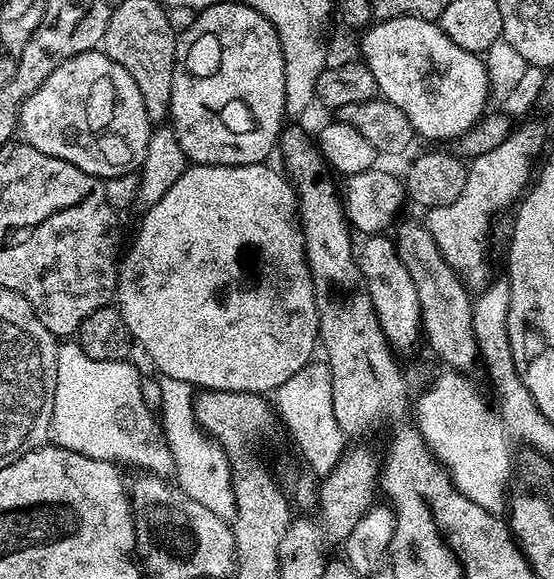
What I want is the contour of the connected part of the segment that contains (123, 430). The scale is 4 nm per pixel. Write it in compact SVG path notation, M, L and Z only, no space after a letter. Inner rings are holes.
M67 341L59 347L59 356L57 357L57 365L55 366L55 392L53 393L53 417L51 418L50 442L57 447L63 447L67 451L76 451L90 459L105 459L108 461L120 461L125 459L129 463L133 463L140 472L150 473L152 475L170 476L175 470L173 465L173 453L169 453L169 445L165 441L165 437L161 433L160 424L157 422L156 416L145 405L145 401L141 401L141 385L139 384L141 372L134 367L131 361L97 361L93 357L89 357L89 353L85 353L79 348L78 342Z

